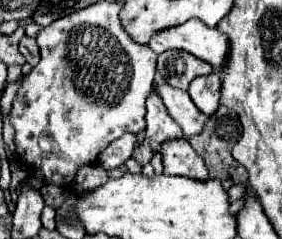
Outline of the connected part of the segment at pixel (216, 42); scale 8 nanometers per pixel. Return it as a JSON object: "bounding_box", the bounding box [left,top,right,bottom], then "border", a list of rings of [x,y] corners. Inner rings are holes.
{"bounding_box":[148,20,228,70],"border":[[[188,20],[180,26],[160,30],[156,32],[148,46],[162,54],[166,50],[186,50],[214,66],[214,70],[220,70],[220,66],[226,60],[228,54],[228,38],[218,32],[216,28],[204,26],[200,20]]]}

